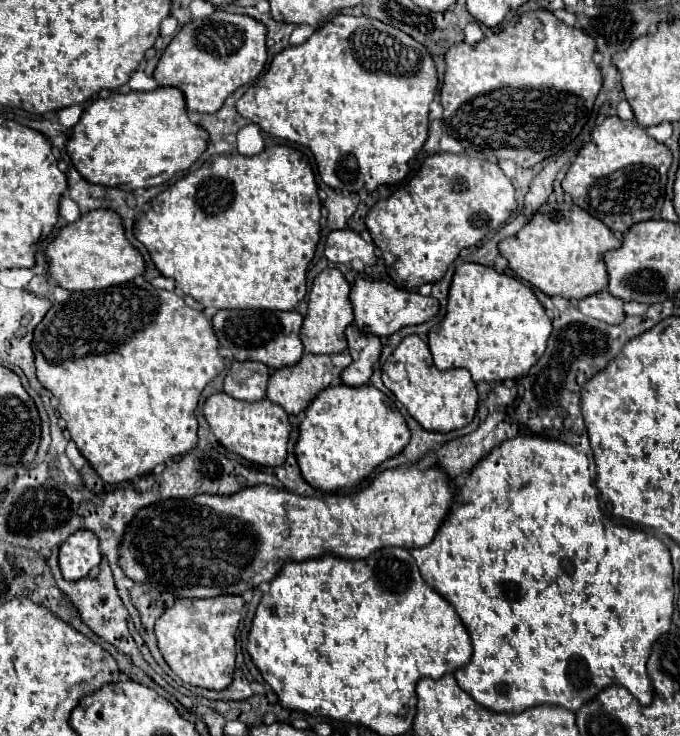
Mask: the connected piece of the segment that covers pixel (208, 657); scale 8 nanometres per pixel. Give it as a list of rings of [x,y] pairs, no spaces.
[[[220,596],[210,600],[186,598],[178,600],[172,608],[166,608],[164,614],[156,620],[154,632],[158,638],[158,648],[172,672],[198,688],[228,688],[236,670],[236,630],[242,620],[242,612],[242,596]]]

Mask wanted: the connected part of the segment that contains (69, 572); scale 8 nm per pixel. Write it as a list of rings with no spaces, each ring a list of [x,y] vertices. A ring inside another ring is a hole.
[[[78,530],[60,546],[60,568],[64,578],[80,580],[88,576],[90,568],[98,566],[102,560],[100,554],[100,540],[92,530]]]

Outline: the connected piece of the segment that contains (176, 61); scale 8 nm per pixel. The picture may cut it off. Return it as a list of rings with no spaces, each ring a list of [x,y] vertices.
[[[216,10],[212,16],[192,20],[180,28],[164,50],[156,80],[160,86],[180,88],[190,112],[216,112],[240,86],[256,80],[266,64],[266,26],[244,14]]]

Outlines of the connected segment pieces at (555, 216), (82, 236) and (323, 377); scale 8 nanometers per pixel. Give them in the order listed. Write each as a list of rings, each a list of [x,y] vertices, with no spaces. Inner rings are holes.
[[[572,202],[544,204],[540,212],[514,236],[498,244],[500,254],[510,262],[510,268],[532,286],[548,296],[562,296],[566,300],[582,300],[608,286],[608,270],[604,254],[620,248],[622,242],[604,222],[592,218]]]
[[[102,208],[92,210],[90,214],[84,214],[78,222],[64,226],[58,232],[58,236],[48,244],[46,256],[48,256],[52,280],[66,290],[102,290],[102,288],[108,288],[108,286],[130,282],[136,276],[144,274],[144,270],[146,270],[146,264],[144,264],[140,250],[136,250],[130,244],[130,240],[126,238],[122,218],[114,210],[102,210]]]
[[[304,354],[302,360],[294,366],[280,368],[272,374],[272,382],[268,382],[268,400],[274,404],[280,404],[288,414],[300,414],[304,412],[312,398],[318,396],[318,392],[332,384],[334,378],[340,376],[340,372],[352,362],[348,354],[336,354],[336,356],[316,356],[316,354]]]

